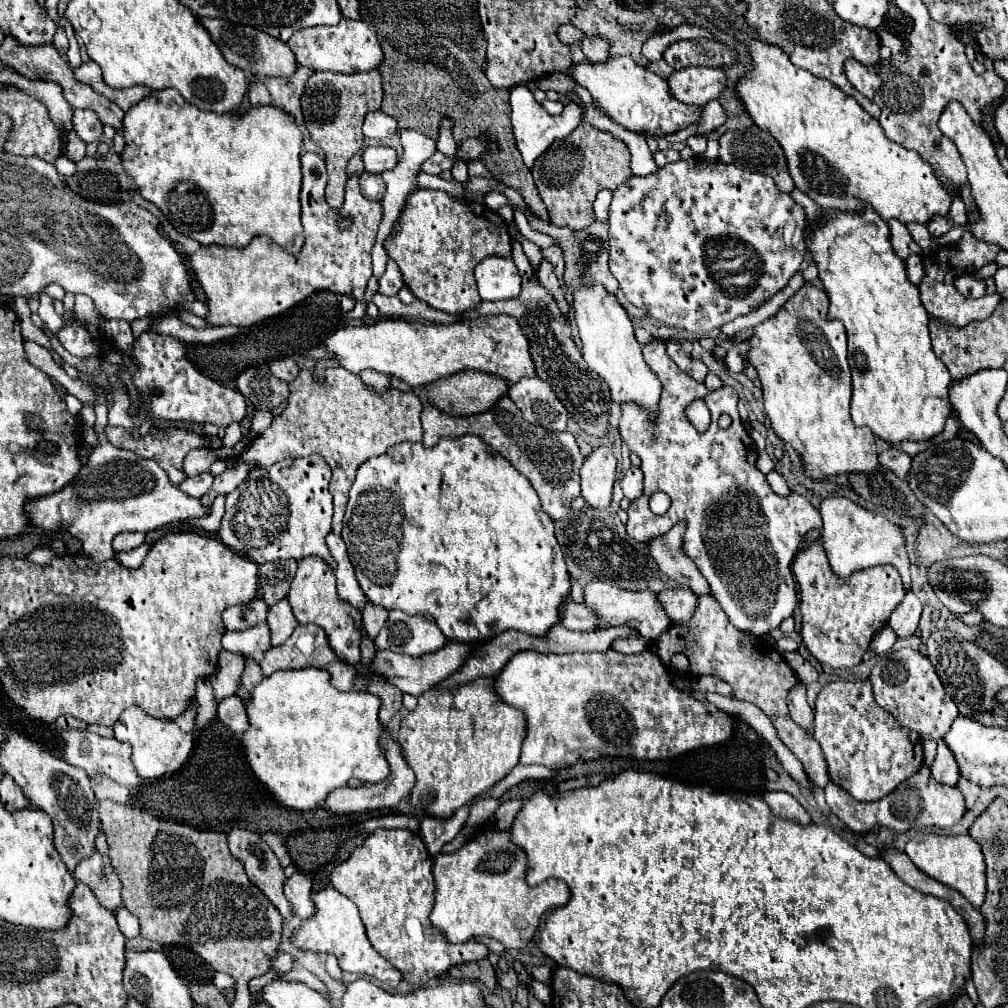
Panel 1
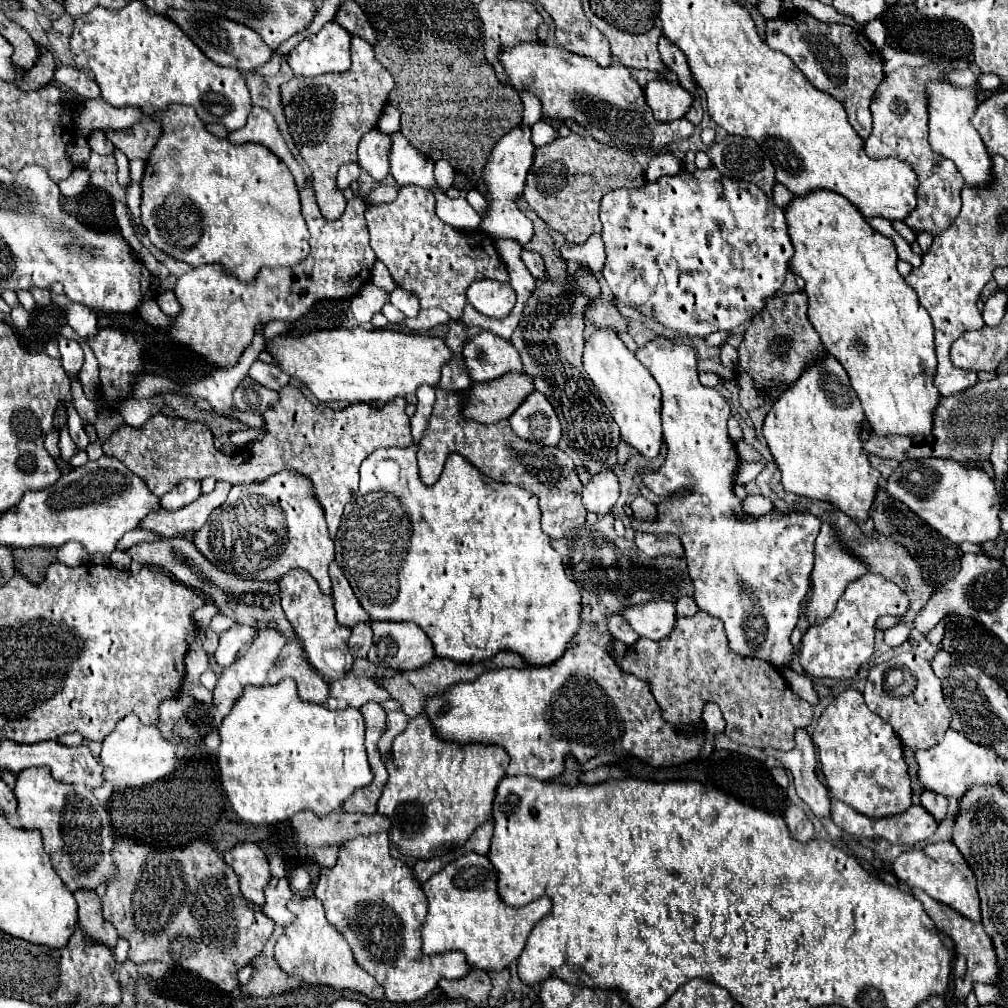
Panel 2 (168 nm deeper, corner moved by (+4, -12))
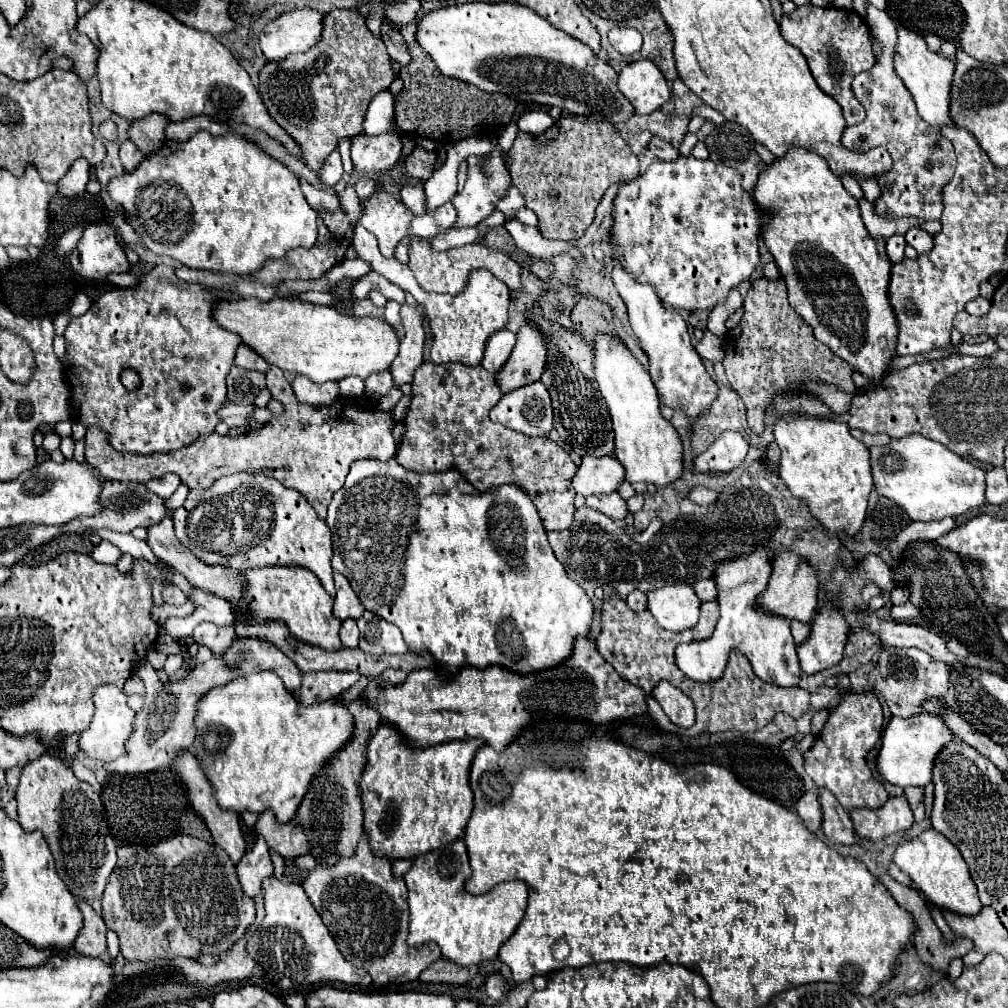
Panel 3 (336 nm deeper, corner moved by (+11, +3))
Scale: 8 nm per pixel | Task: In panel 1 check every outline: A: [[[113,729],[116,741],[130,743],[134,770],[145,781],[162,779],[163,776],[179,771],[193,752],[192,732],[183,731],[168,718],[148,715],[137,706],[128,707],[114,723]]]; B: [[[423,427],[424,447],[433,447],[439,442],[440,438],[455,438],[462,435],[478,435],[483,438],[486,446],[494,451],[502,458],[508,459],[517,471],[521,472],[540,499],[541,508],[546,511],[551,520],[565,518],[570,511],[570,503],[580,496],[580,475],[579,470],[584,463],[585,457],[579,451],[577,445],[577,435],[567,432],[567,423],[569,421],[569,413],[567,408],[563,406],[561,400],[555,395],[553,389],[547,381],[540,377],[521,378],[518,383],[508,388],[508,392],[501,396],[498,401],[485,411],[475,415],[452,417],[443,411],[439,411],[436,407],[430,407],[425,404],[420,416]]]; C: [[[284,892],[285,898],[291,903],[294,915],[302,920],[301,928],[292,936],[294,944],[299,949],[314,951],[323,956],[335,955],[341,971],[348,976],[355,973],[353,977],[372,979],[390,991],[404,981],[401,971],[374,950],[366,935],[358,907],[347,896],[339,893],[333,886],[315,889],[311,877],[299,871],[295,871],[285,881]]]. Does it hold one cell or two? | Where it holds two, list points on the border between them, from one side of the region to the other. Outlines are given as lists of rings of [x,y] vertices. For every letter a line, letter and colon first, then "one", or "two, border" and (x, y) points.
A: one
B: two, border (507, 392), (508, 396), (528, 420), (550, 431), (565, 431)
C: two, border (315, 890), (311, 893), (311, 900), (315, 910), (309, 918), (302, 921)

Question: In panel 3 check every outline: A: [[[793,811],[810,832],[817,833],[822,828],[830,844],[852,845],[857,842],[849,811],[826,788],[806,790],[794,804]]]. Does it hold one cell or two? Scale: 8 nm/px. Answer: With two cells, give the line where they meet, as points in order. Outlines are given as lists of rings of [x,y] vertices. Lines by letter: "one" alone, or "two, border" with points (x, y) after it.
A: two, border (814, 788), (821, 811), (821, 827)

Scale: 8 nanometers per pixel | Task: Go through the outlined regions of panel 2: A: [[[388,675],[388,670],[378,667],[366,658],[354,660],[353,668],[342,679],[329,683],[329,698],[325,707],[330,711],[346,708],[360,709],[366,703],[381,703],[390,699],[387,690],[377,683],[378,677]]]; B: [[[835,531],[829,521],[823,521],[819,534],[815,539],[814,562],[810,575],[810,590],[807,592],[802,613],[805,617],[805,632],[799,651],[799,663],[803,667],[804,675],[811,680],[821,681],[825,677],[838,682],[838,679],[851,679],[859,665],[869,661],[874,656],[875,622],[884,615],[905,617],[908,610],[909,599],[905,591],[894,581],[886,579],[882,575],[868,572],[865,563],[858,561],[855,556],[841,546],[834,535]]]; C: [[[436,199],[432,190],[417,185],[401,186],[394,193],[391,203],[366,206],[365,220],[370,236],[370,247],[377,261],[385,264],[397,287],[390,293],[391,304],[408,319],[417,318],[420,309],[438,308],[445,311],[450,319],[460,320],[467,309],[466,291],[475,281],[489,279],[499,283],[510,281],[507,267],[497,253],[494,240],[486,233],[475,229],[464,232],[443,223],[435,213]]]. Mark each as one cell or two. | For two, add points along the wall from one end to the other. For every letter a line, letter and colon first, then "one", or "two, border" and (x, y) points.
A: one
B: two, border (867, 571), (845, 587), (834, 609), (822, 622), (807, 626)
C: two, border (397, 286), (400, 285), (414, 293), (421, 307)

